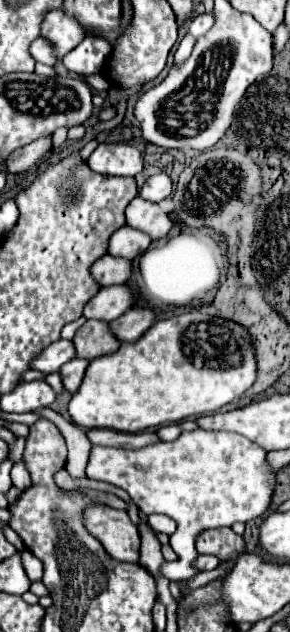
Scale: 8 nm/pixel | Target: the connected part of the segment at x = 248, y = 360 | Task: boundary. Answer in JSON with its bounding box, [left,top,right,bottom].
[68,310,256,432]

